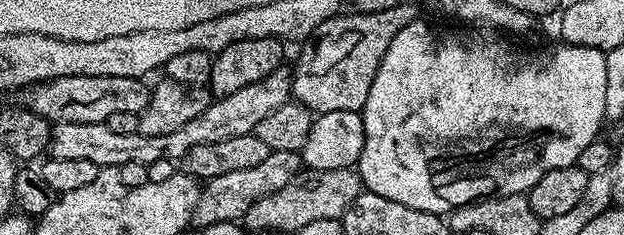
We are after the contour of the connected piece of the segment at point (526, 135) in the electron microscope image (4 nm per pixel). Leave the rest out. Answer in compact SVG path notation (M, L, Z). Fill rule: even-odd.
M423 20L406 24L406 28L402 28L402 32L394 36L394 40L390 40L390 48L386 48L386 56L382 56L382 64L374 76L374 84L370 84L370 96L366 96L366 104L362 111L364 147L358 163L358 173L363 189L386 200L406 204L406 208L441 216L447 216L452 210L471 202L478 202L482 198L524 194L532 189L533 182L537 182L547 170L575 166L578 156L582 156L582 148L597 141L599 134L596 133L599 132L600 125L605 125L606 122L604 113L608 56L605 51L567 44L559 44L560 46L554 47L553 50L523 50L522 47L507 42L512 41L507 37L497 36L492 32L477 32L472 28L456 29L460 30L435 30L434 27L427 26Z

